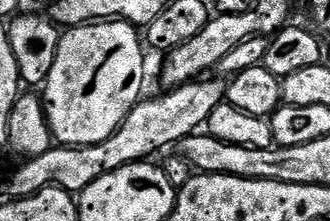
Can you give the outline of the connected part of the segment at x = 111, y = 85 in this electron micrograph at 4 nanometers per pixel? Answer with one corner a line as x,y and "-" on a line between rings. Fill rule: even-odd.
102,20
96,24
82,24
79,28
70,28
62,35
59,42
59,54
55,54
55,66
51,66
51,74
47,78
47,82
43,85
43,99
45,102
45,113
47,114
47,122
53,131
54,141
58,145
68,146
71,148
82,148
83,146
91,146
103,142
107,138
111,138
111,134
117,132
119,125
125,121
127,114
131,114
131,110
142,99
141,91
145,88
145,52
143,47
143,36
134,25
128,24
126,20

